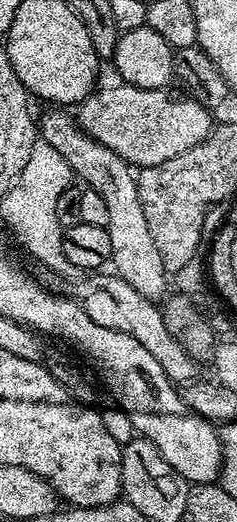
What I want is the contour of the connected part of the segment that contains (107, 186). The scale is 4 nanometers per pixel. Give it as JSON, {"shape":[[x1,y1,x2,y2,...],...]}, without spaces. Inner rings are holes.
{"shape":[[50,108,40,118,40,138,45,145,56,148,60,156,70,165,71,171,86,181,89,189,100,192,108,207,108,224,105,226,112,240,110,262,119,278,124,279,140,296,161,299,167,293,166,279,168,273,161,262,161,254,157,251,156,242,148,228,148,220,144,220,144,208,138,195,138,179,132,173,130,163,125,162,112,148,92,140,82,131,75,115,62,108]]}

